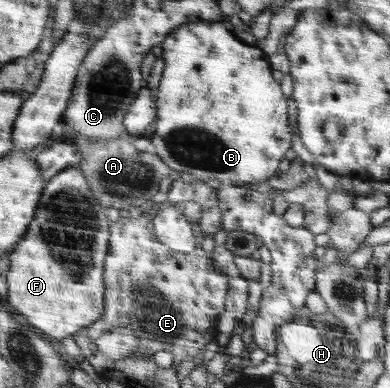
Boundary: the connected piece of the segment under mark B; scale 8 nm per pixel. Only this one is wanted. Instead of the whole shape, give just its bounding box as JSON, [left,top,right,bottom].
[150,21,291,186]

